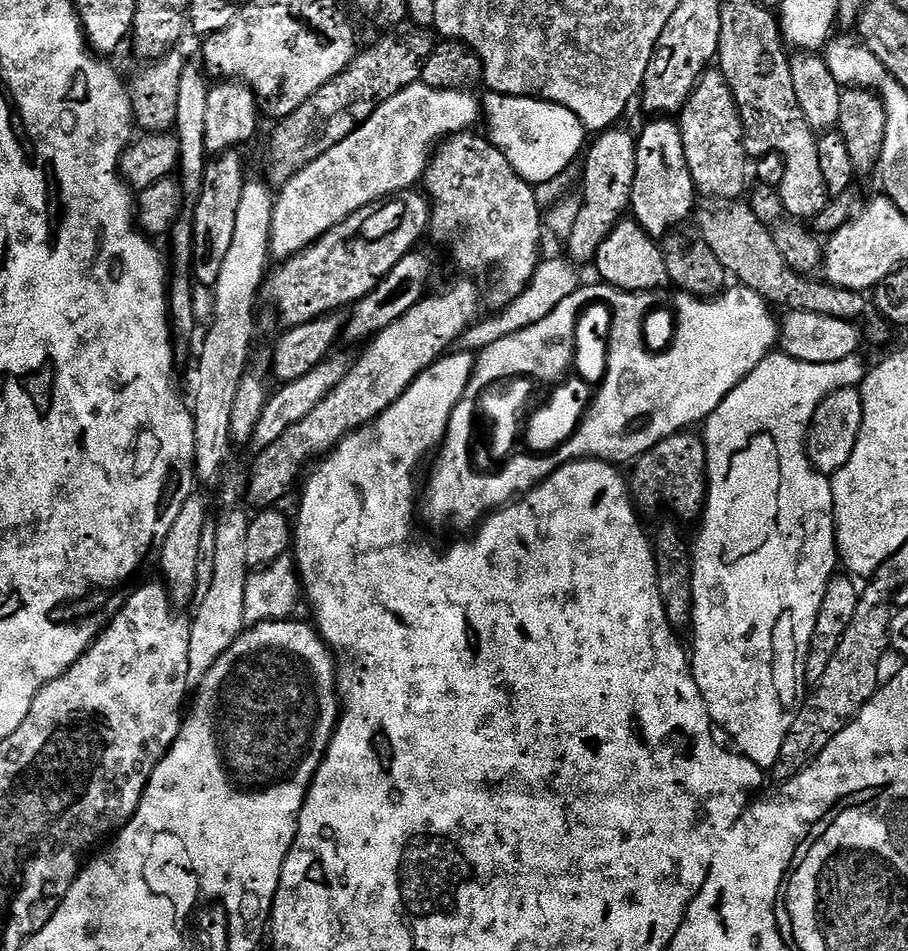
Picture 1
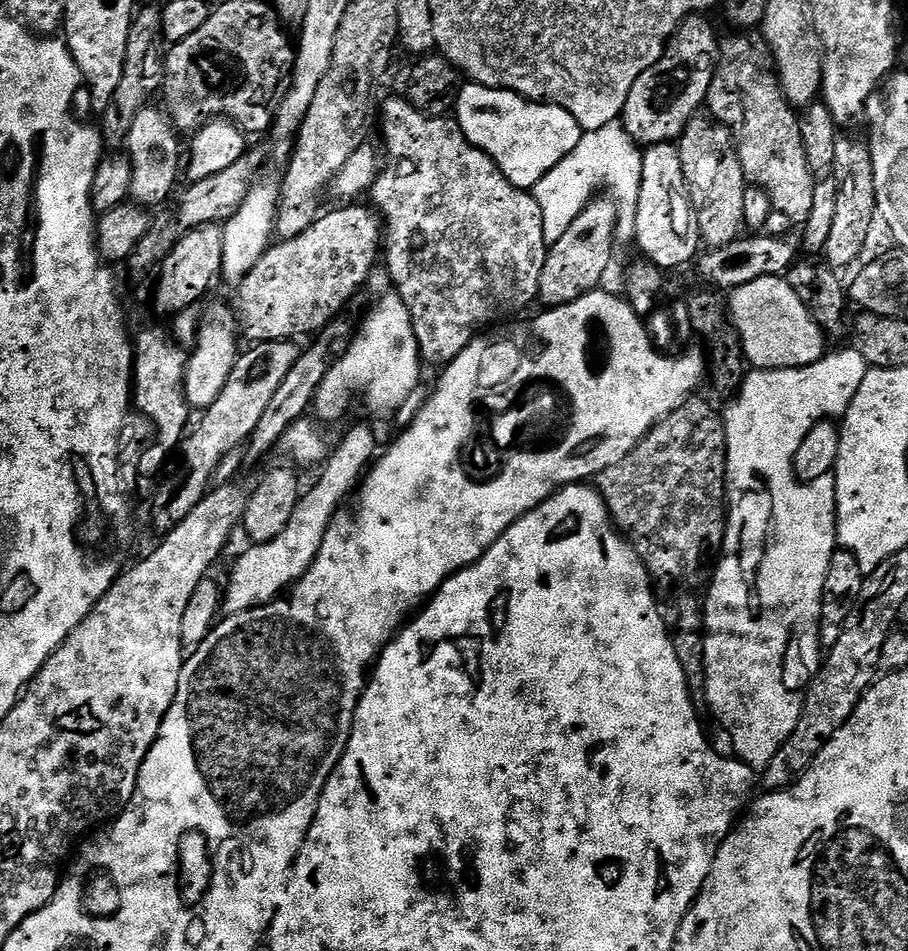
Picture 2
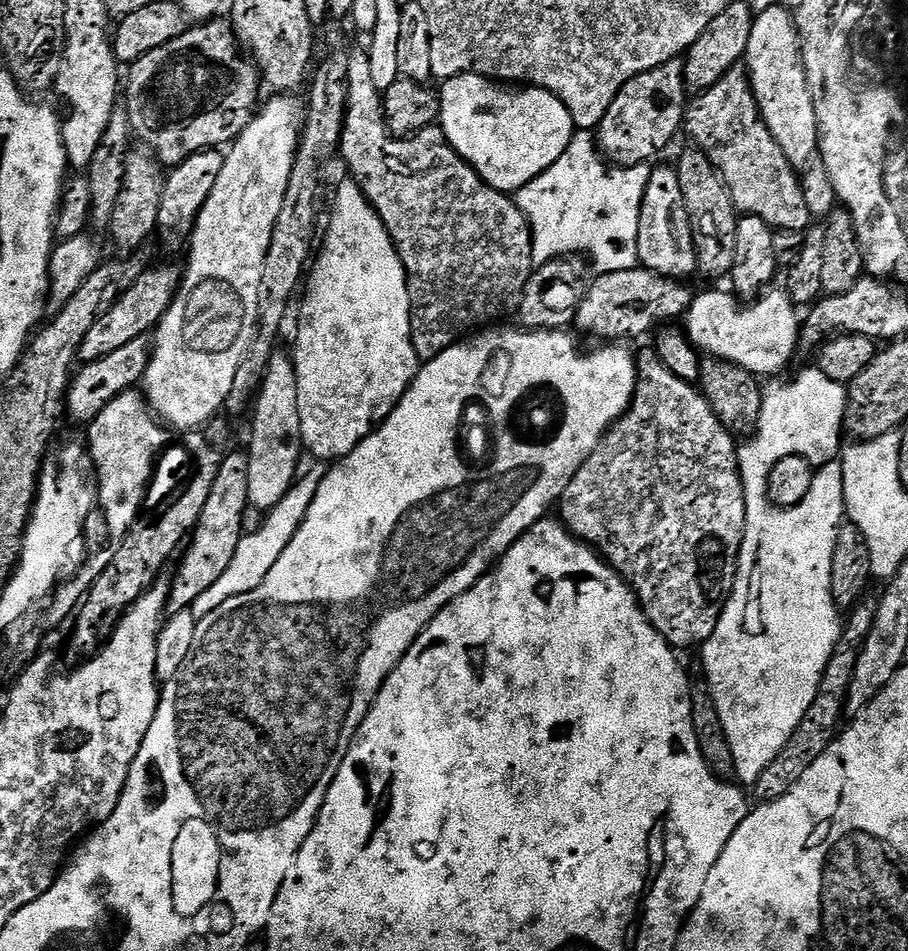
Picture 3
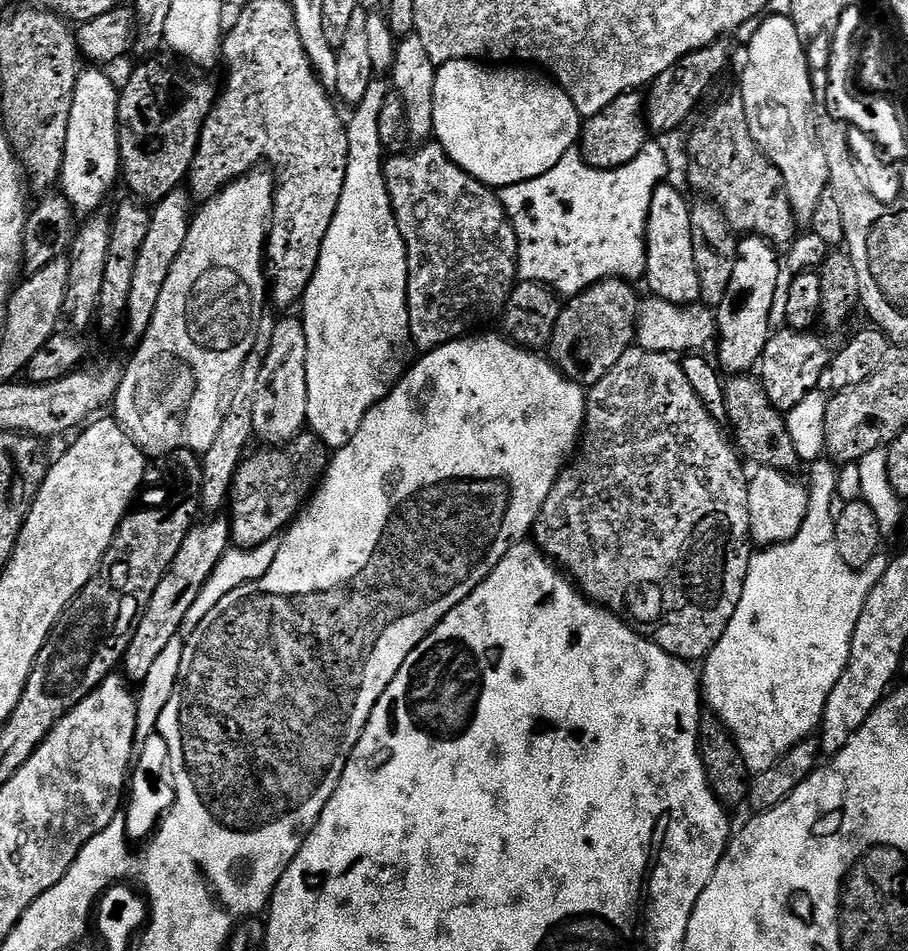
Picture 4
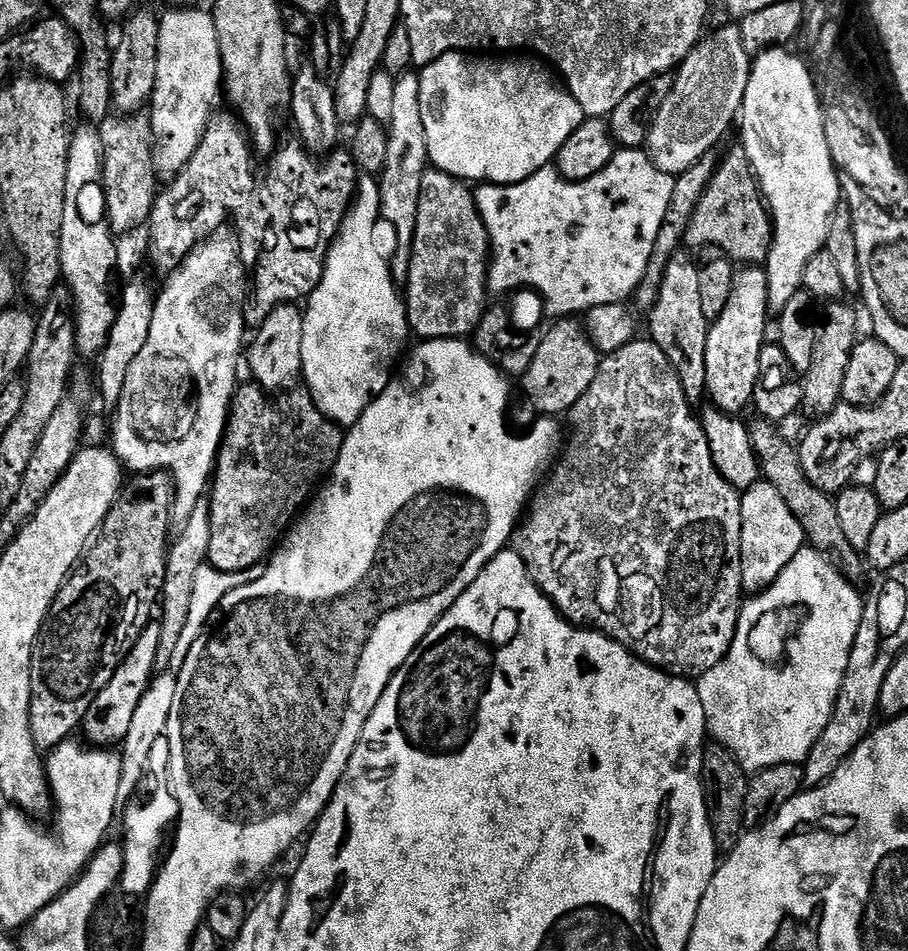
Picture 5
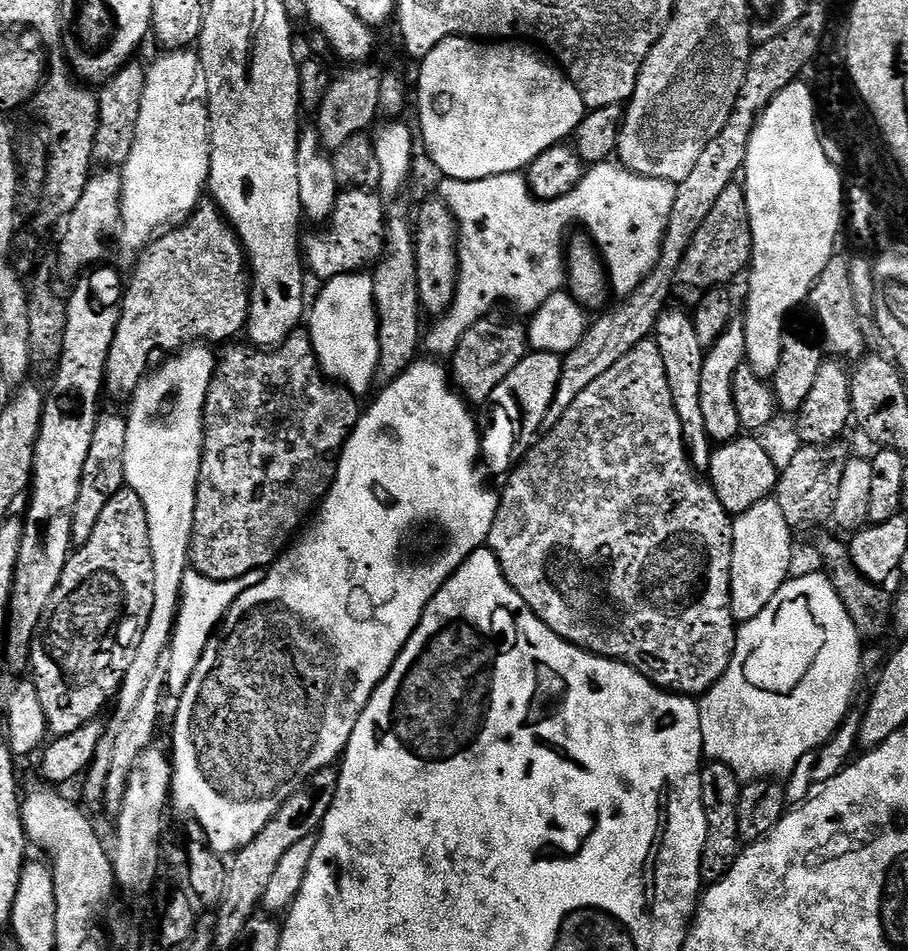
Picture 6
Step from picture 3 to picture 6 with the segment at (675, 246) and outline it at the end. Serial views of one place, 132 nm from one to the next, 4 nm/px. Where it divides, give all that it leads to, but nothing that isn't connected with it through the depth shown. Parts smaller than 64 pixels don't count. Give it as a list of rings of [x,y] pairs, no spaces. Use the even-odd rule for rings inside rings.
[[[676,306],[669,307],[656,323],[654,339],[666,365],[666,382],[670,382],[670,398],[674,398],[674,410],[678,410],[678,422],[682,422],[682,438],[688,451],[688,460],[697,473],[707,473],[712,457],[714,441],[706,434],[706,421],[702,415],[701,383],[705,349],[698,342],[691,315]]]

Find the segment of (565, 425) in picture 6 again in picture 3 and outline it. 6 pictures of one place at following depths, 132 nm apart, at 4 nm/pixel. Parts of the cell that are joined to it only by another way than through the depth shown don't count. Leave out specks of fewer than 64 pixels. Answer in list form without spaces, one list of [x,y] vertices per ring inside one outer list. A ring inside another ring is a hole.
[[[648,350],[641,356],[638,356],[638,379],[636,382],[636,394],[632,398],[632,405],[629,406],[628,411],[612,425],[611,429],[604,433],[604,436],[598,442],[598,446],[594,450],[594,454],[590,454],[590,458],[586,458],[586,462],[582,462],[582,466],[578,470],[578,474],[574,474],[574,478],[570,478],[570,486],[566,486],[566,490],[558,501],[559,519],[570,529],[572,535],[577,536],[578,539],[583,540],[585,544],[596,549],[601,557],[607,563],[612,565],[613,570],[618,575],[623,576],[628,585],[632,587],[632,591],[636,594],[636,599],[640,602],[640,607],[643,608],[646,618],[654,627],[656,627],[665,640],[672,645],[673,649],[681,650],[680,648],[692,648],[695,646],[703,646],[714,634],[714,630],[718,626],[718,618],[722,614],[722,610],[726,606],[726,602],[732,596],[732,587],[736,581],[736,563],[740,557],[742,550],[742,542],[744,541],[744,527],[746,526],[746,502],[744,501],[744,487],[740,481],[740,461],[738,459],[738,444],[734,439],[732,433],[726,431],[722,426],[722,422],[718,422],[718,418],[712,412],[712,407],[704,400],[703,395],[689,381],[678,378],[674,374],[670,374],[670,370],[666,370],[666,366],[662,366],[662,362],[656,357],[655,351]]]

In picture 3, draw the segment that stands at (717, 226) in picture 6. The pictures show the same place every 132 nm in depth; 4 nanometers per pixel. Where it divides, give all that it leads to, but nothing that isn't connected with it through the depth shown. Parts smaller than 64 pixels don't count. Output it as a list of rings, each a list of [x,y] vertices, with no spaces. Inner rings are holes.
[[[737,66],[726,70],[726,74],[722,74],[722,78],[714,82],[714,86],[699,93],[691,101],[686,112],[686,132],[687,128],[689,138],[696,143],[693,145],[704,152],[712,165],[720,171],[728,193],[732,195],[737,213],[762,218],[774,230],[807,233],[814,217],[810,210],[806,210],[806,198],[802,194],[800,176],[786,158],[786,154],[782,154],[782,146],[774,142],[774,134],[770,134],[763,118],[760,117],[760,107],[757,106],[756,95],[752,92],[752,81],[748,79],[747,67]]]

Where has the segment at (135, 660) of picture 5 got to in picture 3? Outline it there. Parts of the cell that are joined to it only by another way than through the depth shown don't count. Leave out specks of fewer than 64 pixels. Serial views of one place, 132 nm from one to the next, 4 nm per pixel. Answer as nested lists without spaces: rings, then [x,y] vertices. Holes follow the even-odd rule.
[[[229,451],[225,455],[224,461],[220,464],[218,474],[214,478],[214,486],[210,490],[210,498],[206,498],[206,510],[202,510],[202,518],[196,523],[196,530],[191,535],[190,543],[183,553],[184,561],[180,564],[180,569],[176,572],[176,577],[170,580],[170,591],[168,593],[168,612],[186,612],[191,609],[195,600],[206,590],[210,589],[222,574],[225,574],[226,568],[234,560],[234,552],[238,544],[246,533],[244,527],[244,515],[250,512],[248,495],[250,494],[250,466],[248,465],[247,451],[240,452]]]

